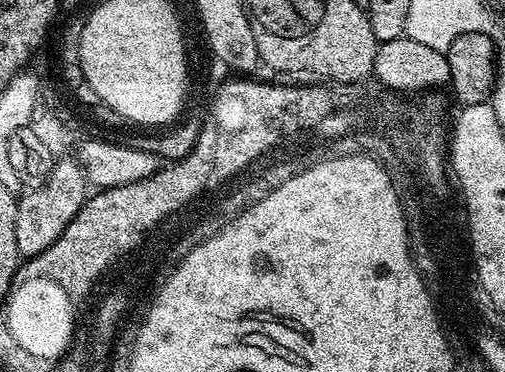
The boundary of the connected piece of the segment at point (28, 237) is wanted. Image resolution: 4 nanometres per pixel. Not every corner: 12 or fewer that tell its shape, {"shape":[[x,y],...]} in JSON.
{"shape":[[75,159],[16,206],[21,257],[42,254],[89,195]]}

